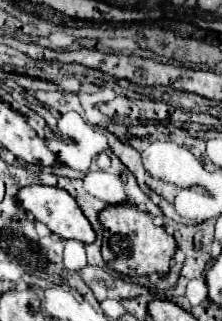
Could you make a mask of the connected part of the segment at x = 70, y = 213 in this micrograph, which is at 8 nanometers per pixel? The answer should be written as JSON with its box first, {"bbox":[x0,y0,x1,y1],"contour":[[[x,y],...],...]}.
{"bbox":[17,186,95,244],"contour":[[[25,186],[19,190],[17,194],[19,204],[23,206],[23,210],[31,212],[35,216],[35,220],[43,222],[51,232],[59,234],[65,240],[79,240],[83,244],[93,244],[95,242],[95,230],[89,224],[89,220],[85,218],[85,214],[81,212],[81,208],[77,206],[75,198],[61,190],[61,188],[53,188],[53,186]]]}

